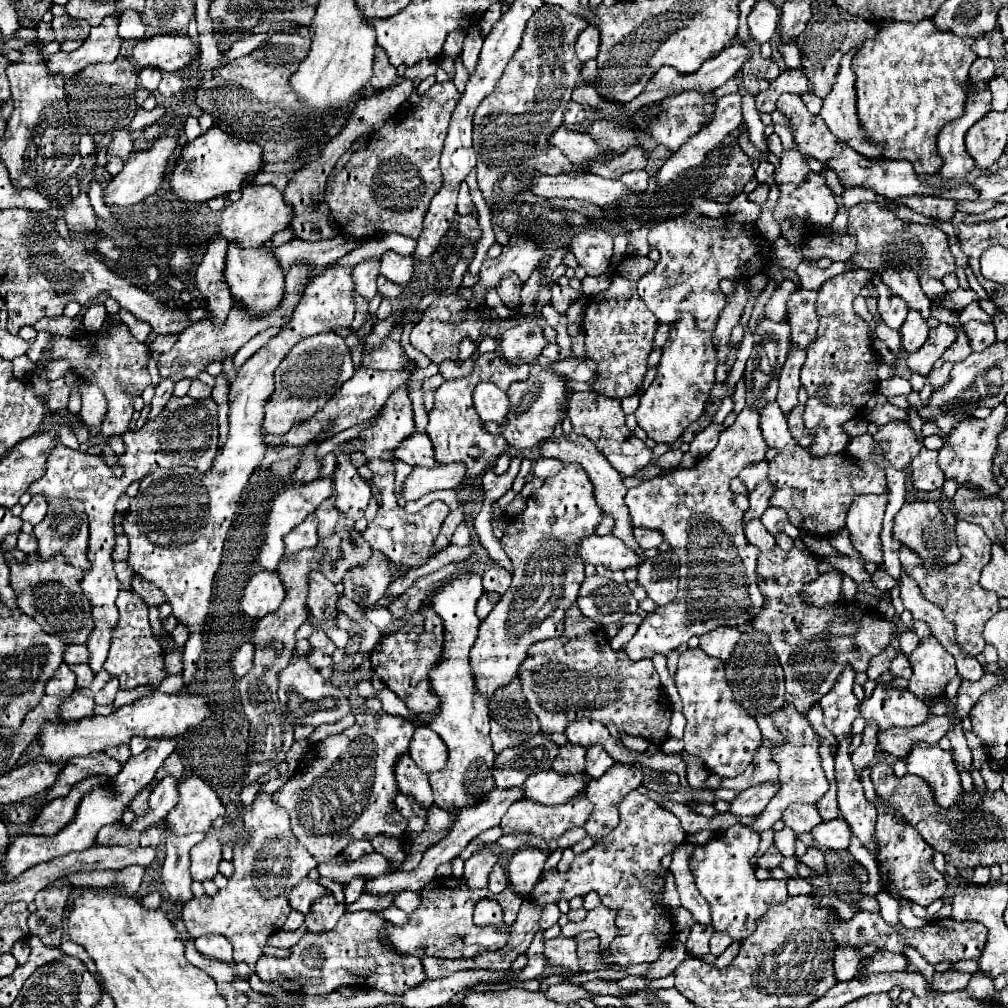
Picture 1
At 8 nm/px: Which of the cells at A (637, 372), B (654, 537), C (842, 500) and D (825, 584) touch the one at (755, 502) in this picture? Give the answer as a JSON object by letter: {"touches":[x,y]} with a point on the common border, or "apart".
{"A":"apart","B":"apart","C":{"touches":[772,492]},"D":"apart"}

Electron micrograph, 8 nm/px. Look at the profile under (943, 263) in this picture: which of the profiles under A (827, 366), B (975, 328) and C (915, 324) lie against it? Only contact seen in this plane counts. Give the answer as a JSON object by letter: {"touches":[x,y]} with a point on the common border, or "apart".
{"A":{"touches":[866,270]},"B":"apart","C":"apart"}

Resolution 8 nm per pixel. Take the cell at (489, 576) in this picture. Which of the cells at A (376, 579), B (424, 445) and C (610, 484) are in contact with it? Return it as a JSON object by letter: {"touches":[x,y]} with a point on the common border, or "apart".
{"A":"apart","B":"apart","C":"apart"}

